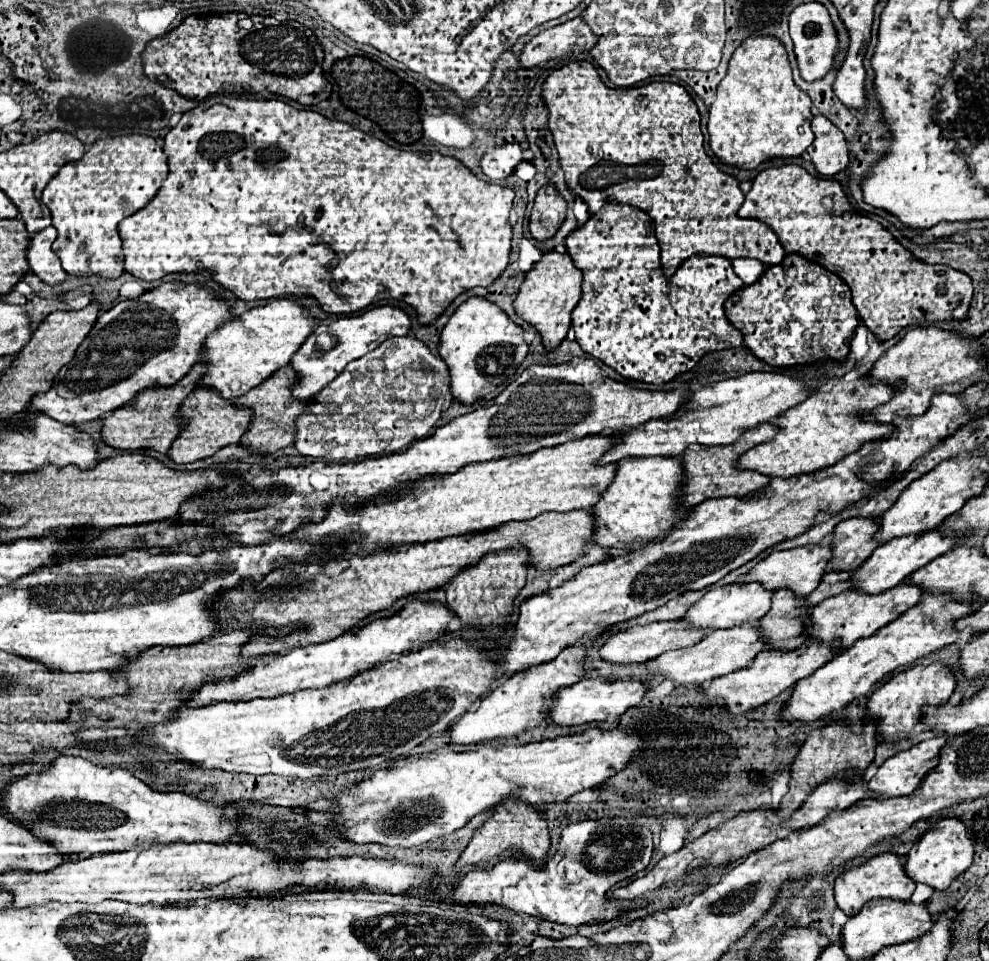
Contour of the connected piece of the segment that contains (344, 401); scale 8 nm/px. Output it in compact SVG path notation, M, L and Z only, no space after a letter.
M413 336L387 338L375 350L349 362L333 382L329 382L307 402L305 412L295 420L297 436L293 444L303 456L327 458L335 462L401 452L411 442L425 438L433 430L443 412L443 406L447 404L447 396L451 390L449 380L451 378L447 364L431 354L431 350L421 340L415 340Z

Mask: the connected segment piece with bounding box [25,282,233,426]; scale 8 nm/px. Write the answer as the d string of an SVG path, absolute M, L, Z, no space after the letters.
M165 282L145 294L141 294L135 300L125 300L115 304L111 310L103 312L87 338L81 342L77 348L73 360L65 364L57 378L53 380L53 386L43 392L35 394L25 408L25 420L33 420L37 412L47 414L49 418L61 422L61 424L81 424L89 422L95 418L101 418L107 412L113 412L123 406L131 406L133 398L141 392L147 390L149 386L173 386L175 382L185 376L193 364L201 358L201 348L203 340L229 322L233 316L227 308L225 302L211 298L211 292L201 286L183 286L179 282Z

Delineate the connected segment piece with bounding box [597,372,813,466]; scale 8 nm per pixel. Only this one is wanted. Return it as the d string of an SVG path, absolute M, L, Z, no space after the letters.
M749 372L737 378L729 378L701 390L695 390L689 396L689 402L673 414L673 418L657 418L649 420L633 430L625 430L617 434L615 446L607 450L597 464L611 464L621 458L633 456L669 456L677 458L689 444L703 444L703 446L721 446L735 442L745 430L763 424L775 422L779 414L797 406L807 398L807 392L813 392L811 386L805 386L803 380L777 374L777 372Z

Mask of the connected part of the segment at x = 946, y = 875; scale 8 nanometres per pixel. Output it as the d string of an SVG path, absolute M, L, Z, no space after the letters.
M945 818L945 820L939 820L933 830L923 834L921 840L911 846L905 860L905 874L913 882L927 884L935 890L945 890L971 864L973 864L973 844L967 836L965 824L957 818Z

